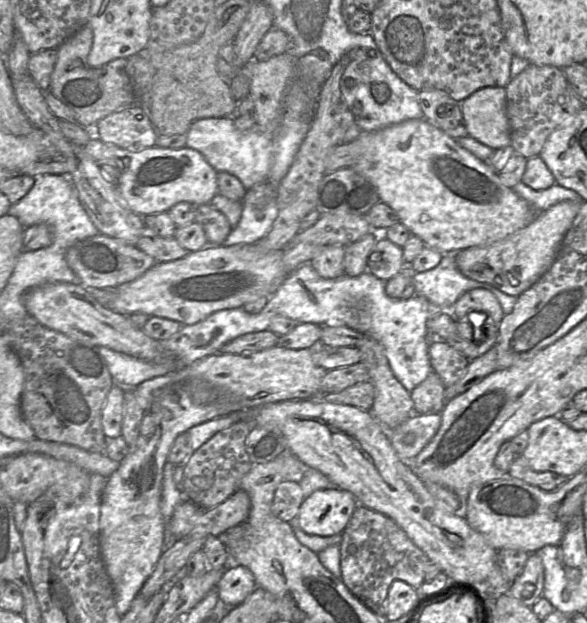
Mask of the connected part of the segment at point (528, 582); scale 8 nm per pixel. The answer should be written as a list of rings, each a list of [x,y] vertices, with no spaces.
[[[531,553],[522,573],[511,583],[508,594],[521,604],[532,607],[542,597],[544,567],[541,558]]]

